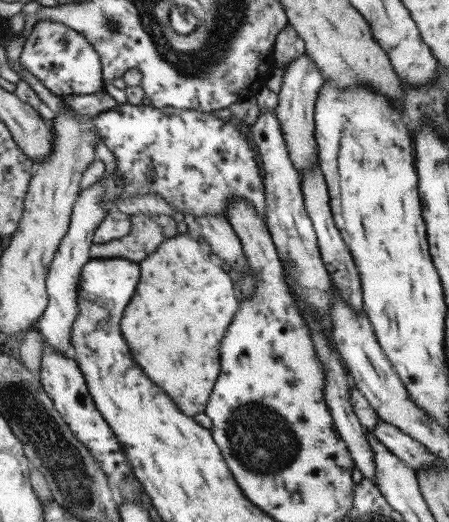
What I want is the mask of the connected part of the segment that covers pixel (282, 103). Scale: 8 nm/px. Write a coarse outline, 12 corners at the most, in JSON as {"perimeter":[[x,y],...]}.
{"perimeter":[[305,53],[288,63],[273,109],[301,181],[317,160],[323,83]]}

